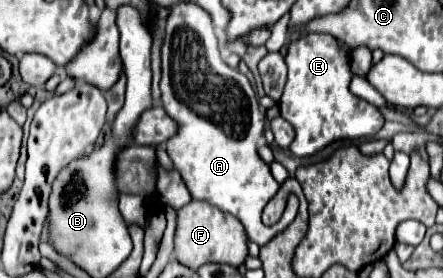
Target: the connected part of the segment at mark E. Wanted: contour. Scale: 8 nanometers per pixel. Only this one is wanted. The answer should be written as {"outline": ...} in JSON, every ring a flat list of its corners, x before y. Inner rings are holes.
{"outline":[[310,33,298,41,292,41,286,53,286,65,287,80,278,105,280,115,296,129,296,139,290,145,290,151,296,157,312,157,340,139,372,137,384,127,384,117,378,107,352,95,350,55,338,45,334,37],[304,95,310,95,310,105,302,103]]}

